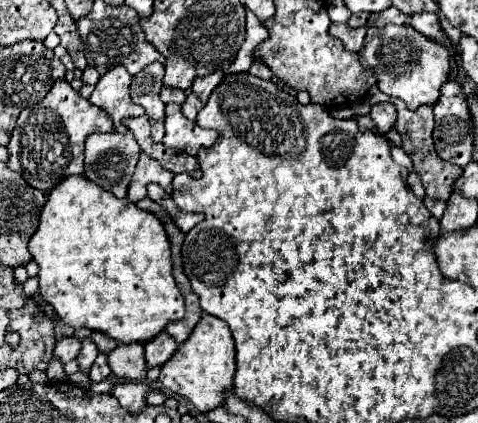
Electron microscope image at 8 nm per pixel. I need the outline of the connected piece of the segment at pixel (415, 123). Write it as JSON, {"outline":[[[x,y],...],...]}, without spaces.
{"outline":[[[390,98],[390,102],[396,106],[398,110],[398,120],[396,120],[396,130],[402,136],[402,148],[406,150],[406,154],[410,156],[414,170],[418,172],[418,176],[422,178],[422,184],[426,188],[426,194],[434,200],[448,200],[452,194],[452,186],[454,186],[454,178],[458,178],[458,174],[462,174],[460,166],[454,166],[450,162],[444,162],[442,158],[438,158],[436,150],[434,150],[434,140],[432,140],[432,130],[434,130],[434,114],[432,114],[432,106],[420,106],[416,112],[408,110],[404,106],[402,100],[398,98]]]}

